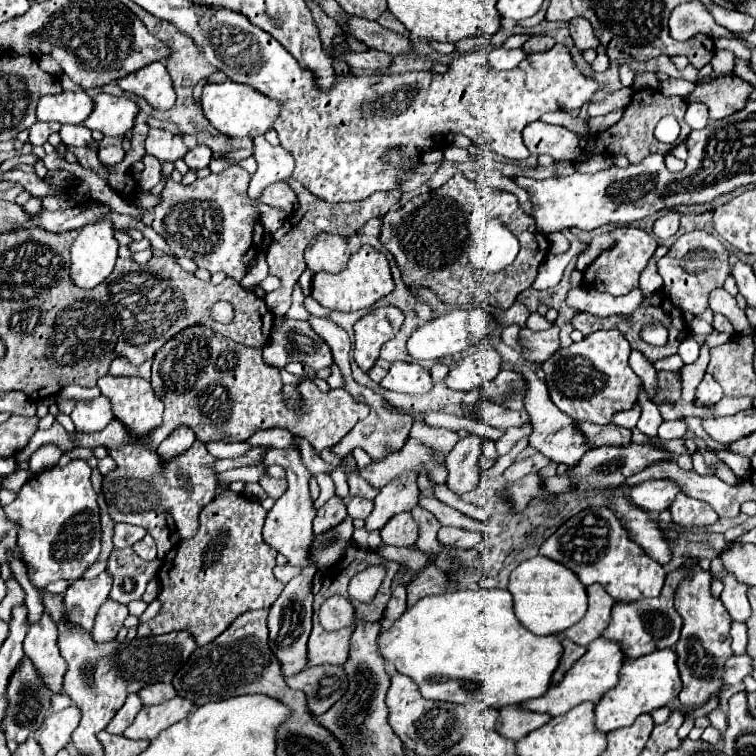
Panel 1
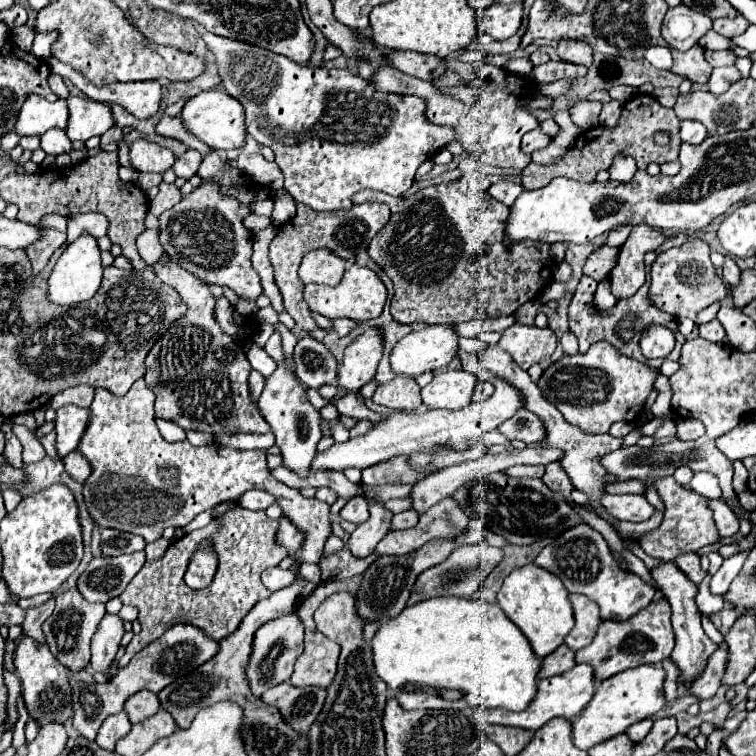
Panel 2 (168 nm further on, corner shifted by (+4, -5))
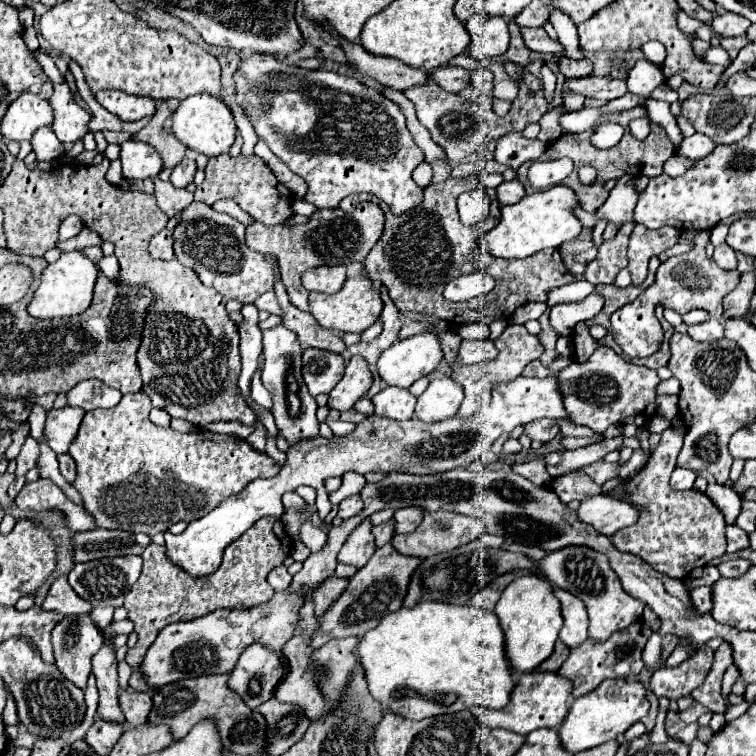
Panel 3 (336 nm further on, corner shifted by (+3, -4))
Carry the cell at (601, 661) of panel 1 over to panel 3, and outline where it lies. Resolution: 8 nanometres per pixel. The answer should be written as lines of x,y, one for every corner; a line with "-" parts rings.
528,672
516,680
512,700
506,708
490,710
490,708
482,708
482,706
474,706
472,712
486,728
506,728
506,730
512,730
522,736
530,734
532,730
538,730
538,728
558,730
564,722
564,716
570,710
568,706
570,706
572,690
574,690
572,680
560,676
558,672

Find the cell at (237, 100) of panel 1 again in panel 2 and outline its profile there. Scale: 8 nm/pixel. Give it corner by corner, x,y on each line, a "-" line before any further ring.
213,89
191,97
181,111
181,119
189,133
193,133
197,139
201,139
205,145
209,145
215,151
237,149
245,143
245,111
239,105
239,101
235,101
223,91

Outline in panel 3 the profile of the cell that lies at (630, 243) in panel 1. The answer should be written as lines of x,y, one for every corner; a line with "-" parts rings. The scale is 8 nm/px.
634,224
628,246
628,266
626,266
634,286
640,286
644,282
648,274
648,260
672,248
678,242
678,238
680,238
680,230
676,228
650,230
644,228
644,224

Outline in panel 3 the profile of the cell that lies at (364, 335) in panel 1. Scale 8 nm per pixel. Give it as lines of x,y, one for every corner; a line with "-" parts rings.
352,356
350,362
346,364
342,380
330,392
328,406
336,410
348,410
360,396
368,392
370,386
372,386
372,372
368,368
368,362
362,356

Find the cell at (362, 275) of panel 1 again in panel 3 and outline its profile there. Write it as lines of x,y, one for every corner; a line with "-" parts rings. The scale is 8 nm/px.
358,274
354,278
348,278
336,294
310,292
310,314
320,322
320,326
340,330
340,332
362,332
362,330
366,330
368,326
372,326
378,320
382,306
384,304
382,304
380,292
372,288
372,280
366,274

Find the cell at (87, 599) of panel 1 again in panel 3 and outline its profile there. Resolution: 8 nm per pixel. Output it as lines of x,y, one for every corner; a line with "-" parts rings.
90,612
80,616
64,616
52,630
52,646
58,670
78,688
86,688
92,674
90,658
104,642
102,630
92,624

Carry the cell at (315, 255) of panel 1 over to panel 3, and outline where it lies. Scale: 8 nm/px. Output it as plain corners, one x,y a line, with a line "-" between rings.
316,266
302,274
302,284
306,290
316,290
324,294
334,294
342,288
346,280
346,266

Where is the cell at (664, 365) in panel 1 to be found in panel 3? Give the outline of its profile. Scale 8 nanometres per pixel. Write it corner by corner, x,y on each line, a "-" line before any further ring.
674,394
670,396
658,396
656,398
656,408
658,408
658,414
672,420
678,416
678,398

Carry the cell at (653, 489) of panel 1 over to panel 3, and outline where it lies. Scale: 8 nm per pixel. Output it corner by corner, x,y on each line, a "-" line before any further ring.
608,494
584,498
576,514
580,520
592,524
598,532
604,532
606,536
612,536
620,528
632,526
640,518
638,510
630,502

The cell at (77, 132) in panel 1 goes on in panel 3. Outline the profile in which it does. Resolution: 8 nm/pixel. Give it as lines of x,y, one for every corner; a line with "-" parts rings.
50,126
36,130
36,136
32,136
32,146
38,160
56,160
66,152
64,144
60,144
60,140
56,138

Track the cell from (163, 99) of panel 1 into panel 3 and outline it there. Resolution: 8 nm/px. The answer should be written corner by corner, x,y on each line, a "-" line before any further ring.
100,90
96,92
96,100
108,112
116,114
122,120
140,120
144,116
152,116
156,112
156,102
148,96
132,96
120,90

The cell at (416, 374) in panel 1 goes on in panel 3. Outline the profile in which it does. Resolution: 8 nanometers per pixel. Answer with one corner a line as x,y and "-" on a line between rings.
386,386
372,398
372,404
378,416
388,416
394,420
410,420
414,416
416,396
404,388

